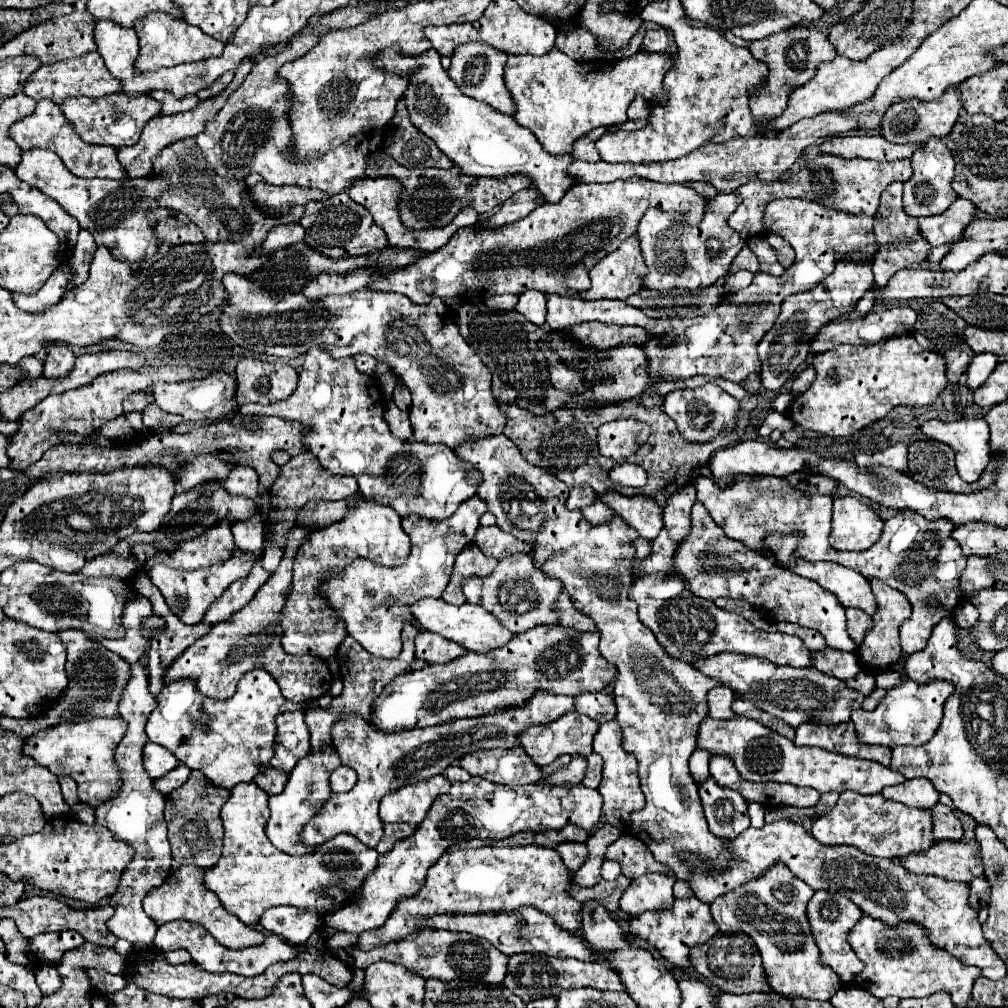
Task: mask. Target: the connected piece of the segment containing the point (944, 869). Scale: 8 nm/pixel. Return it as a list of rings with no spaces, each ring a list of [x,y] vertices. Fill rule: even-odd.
[[[940,794],[939,802],[954,809],[954,814],[965,827],[965,836],[961,840],[939,840],[939,842],[933,842],[927,852],[913,852],[913,854],[909,854],[905,858],[899,858],[899,864],[911,874],[933,874],[933,876],[941,876],[941,878],[957,880],[957,882],[969,882],[973,876],[983,876],[981,858],[979,858],[979,852],[977,852],[977,840],[973,836],[975,822],[971,822],[970,816],[956,809],[951,798],[946,794]]]

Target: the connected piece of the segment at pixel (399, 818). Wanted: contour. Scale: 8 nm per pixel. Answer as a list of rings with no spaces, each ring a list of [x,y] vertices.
[[[439,774],[439,776],[433,776],[425,782],[417,782],[407,788],[401,788],[395,794],[391,792],[389,796],[385,796],[381,800],[379,816],[387,824],[407,822],[407,824],[419,826],[423,822],[423,818],[427,816],[433,800],[439,794],[449,792],[449,786],[451,786],[451,782],[447,782]]]

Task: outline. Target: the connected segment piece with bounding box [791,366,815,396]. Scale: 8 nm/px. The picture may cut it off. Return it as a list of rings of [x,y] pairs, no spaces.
[[[807,366],[807,368],[805,368],[805,370],[795,378],[793,388],[791,388],[791,394],[797,396],[797,394],[805,392],[805,390],[811,386],[813,380],[815,380],[815,368],[813,368],[813,366]]]

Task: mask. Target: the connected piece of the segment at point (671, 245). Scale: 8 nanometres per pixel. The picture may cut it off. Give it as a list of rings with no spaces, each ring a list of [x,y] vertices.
[[[719,192],[717,198],[707,200],[705,220],[697,228],[689,228],[687,224],[677,224],[677,216],[669,212],[661,212],[649,208],[637,228],[637,238],[641,246],[641,254],[647,264],[647,274],[641,278],[643,288],[657,292],[695,292],[715,284],[719,278],[725,278],[733,258],[745,246],[745,242],[727,226],[727,218],[735,212],[741,198],[731,192]]]

